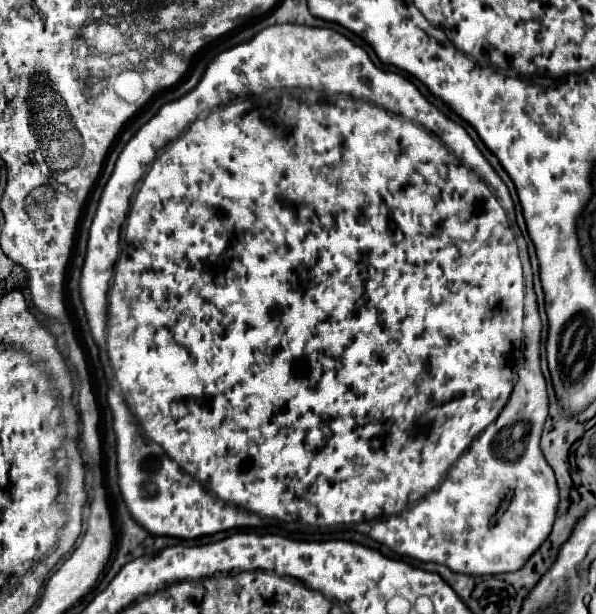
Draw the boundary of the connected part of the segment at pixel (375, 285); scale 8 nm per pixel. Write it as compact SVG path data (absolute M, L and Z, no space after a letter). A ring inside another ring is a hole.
M276 24L276 26L264 28L264 30L258 32L252 40L248 40L248 42L244 42L244 44L238 44L238 46L234 46L234 48L230 48L230 50L218 54L218 56L206 66L206 72L204 72L204 76L200 78L200 82L198 82L198 86L196 86L194 90L190 90L186 96L182 96L182 98L178 98L178 100L172 100L172 102L164 104L164 106L158 110L158 114L156 114L148 124L144 124L144 126L136 132L136 136L124 146L122 154L118 156L116 166L114 166L114 172L112 172L112 176L110 176L110 180L108 180L108 184L106 184L106 188L104 188L104 192L102 192L102 198L100 198L100 204L98 204L98 212L96 212L94 222L92 222L92 228L90 228L88 252L86 252L86 260L84 260L84 268L82 268L82 278L80 278L80 294L82 294L82 302L84 302L84 308L86 308L86 316L88 316L88 322L90 322L92 336L94 336L94 340L96 340L98 345L106 342L106 320L108 320L108 356L110 356L110 362L112 362L116 380L118 380L120 390L122 390L122 392L118 392L118 384L116 384L116 382L112 382L112 384L110 384L110 390L108 390L108 404L110 404L112 414L114 414L114 432L116 432L116 452L118 452L120 490L122 490L122 498L124 498L124 502L126 502L130 514L134 516L134 520L136 520L138 524L142 524L150 534L156 534L156 536L174 536L174 538L198 538L198 536L206 536L206 534L212 534L212 532L222 532L222 530L232 530L232 528L242 528L242 526L244 526L244 528L256 528L256 526L260 526L260 518L258 518L258 516L270 516L270 518L288 520L288 522L298 520L298 522L302 522L302 524L312 524L312 526L334 526L334 524L354 524L354 522L362 522L362 524L358 526L360 532L364 532L366 536L370 536L370 538L374 538L374 540L386 544L388 548L392 548L392 550L398 552L400 556L416 558L416 560L422 560L422 562L444 564L444 566L448 566L452 572L458 572L458 574L484 576L484 574L514 572L514 570L522 568L522 564L526 564L526 560L540 548L540 544L542 544L542 542L546 540L546 536L552 532L552 524L554 524L554 518L556 518L556 508L558 508L560 496L554 470L552 470L546 458L542 456L542 450L540 450L542 426L544 426L544 420L546 420L546 414L548 414L546 380L544 380L544 376L542 376L542 372L540 372L540 328L542 328L542 324L540 324L538 306L536 306L536 294L533 288L533 271L528 255L527 243L524 237L522 237L521 230L519 230L516 223L514 202L512 201L509 190L506 184L500 180L500 176L494 172L494 168L488 164L488 160L480 154L480 150L476 148L476 144L472 142L472 138L466 134L466 130L464 130L460 124L452 122L452 120L446 118L440 110L436 110L436 106L432 106L432 104L418 92L418 88L416 88L410 80L406 80L406 78L402 78L402 76L398 76L398 74L390 74L390 72L384 72L384 70L376 68L376 66L372 64L372 60L368 58L368 54L366 54L360 46L352 44L346 36L338 34L336 30L330 30L330 28L310 28L310 26L300 26L300 24ZM300 88L314 88L314 90L320 90L320 92L326 92L326 90L328 90L328 94L338 94L338 96L324 96L324 94L320 94L320 92L314 92L314 90L300 90ZM264 90L268 90L264 96L248 96L248 98L244 100L244 108L250 110L250 112L240 120L240 124L224 122L224 120L220 118L218 112L210 112L210 114L206 116L206 120L198 118L198 114L204 112L204 110L210 110L210 108L216 108L216 106L220 106L220 104L226 104L226 102L230 102L230 100L234 100L234 98L238 98L238 96L244 96L244 94L260 94L260 92L264 92ZM334 150L340 150L340 158L338 158L340 164L338 164L338 162L332 162L332 158L330 158ZM140 180L142 180L142 188L140 188L140 192L134 196L132 210L130 210L130 198L132 198L134 188L136 188L136 184L138 184ZM260 206L270 206L272 212L274 212L274 218L270 218L270 220L266 222L266 224L272 228L272 232L268 232L268 236L264 238L264 240L268 240L268 244L264 244L264 242L258 240L258 242L252 246L252 244L250 244L250 238L252 238L252 232L254 232L252 228L254 228L256 210L258 210ZM126 216L128 216L126 242L132 246L132 250L122 252L122 256L120 256L120 260L118 260L118 242L120 242L120 230L122 230L120 226L124 224ZM236 230L242 230L242 232L244 232L244 248L242 248L242 252L240 252L240 246L234 250L234 234L236 234ZM216 262L222 262L222 264L226 266L226 270L224 270L224 274L222 274L220 280L212 282L212 280L208 280L206 274L210 272L210 268L214 268ZM130 410L136 414L138 424L142 426L144 434L146 434L150 440L146 440L146 436L142 436L142 430L138 428L134 416L130 416ZM444 470L448 472L448 478L442 482L442 486L440 486L438 490L434 490L434 488L438 486L438 482L442 480ZM510 490L514 490L514 498L512 498L508 510L502 514L502 518L500 518L498 522L494 521L494 526L491 526L490 520L492 520L492 516L498 512L498 508L500 508L504 496L506 496Z

